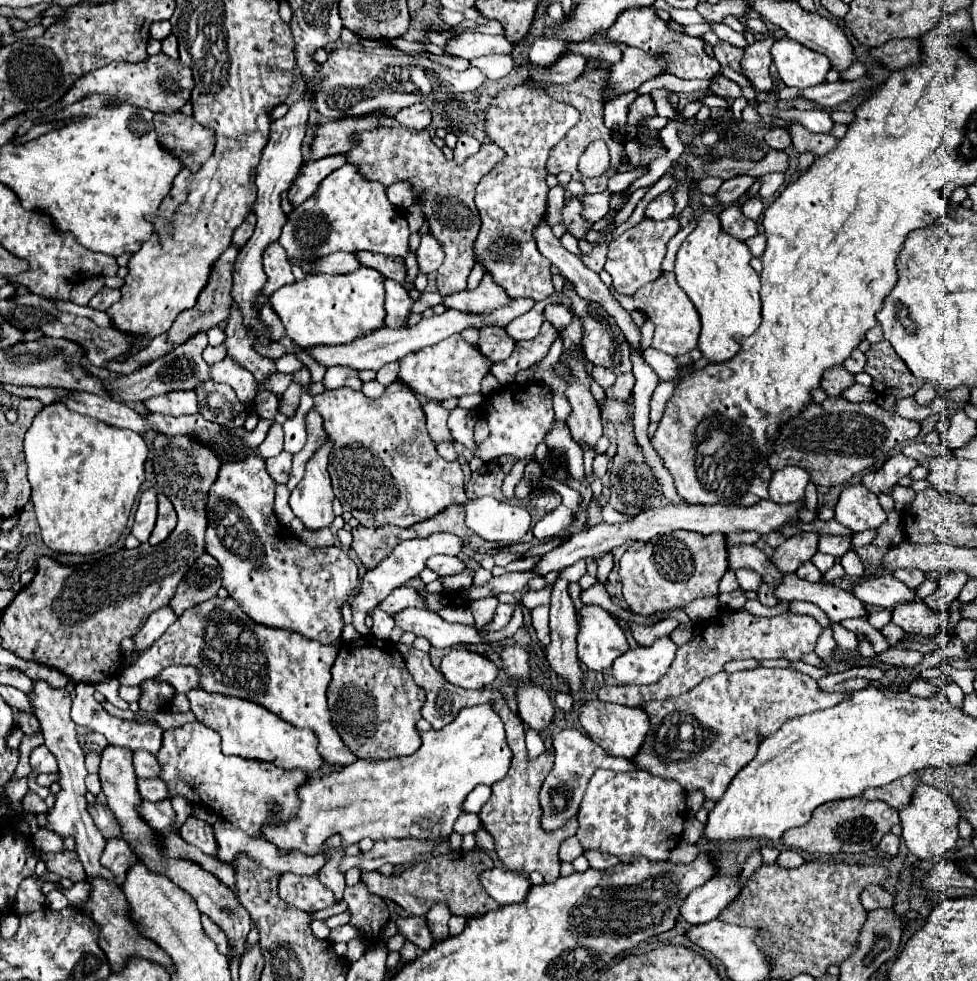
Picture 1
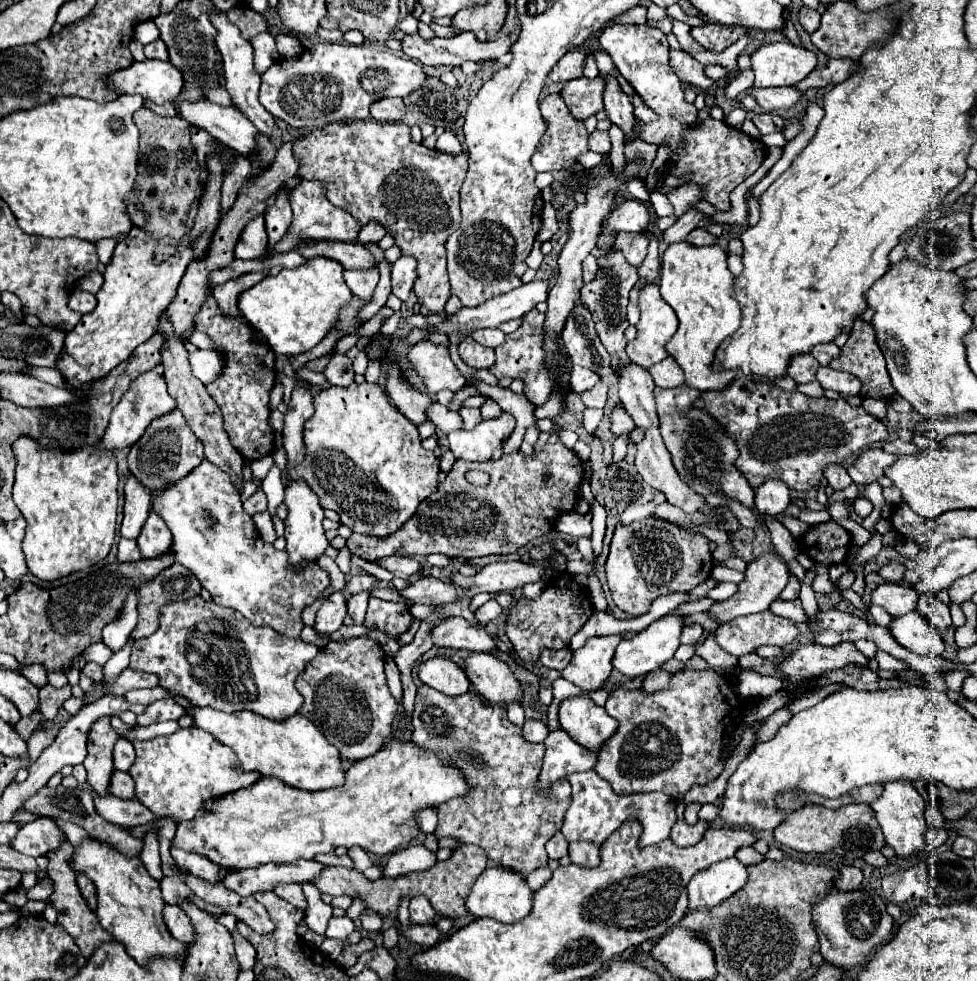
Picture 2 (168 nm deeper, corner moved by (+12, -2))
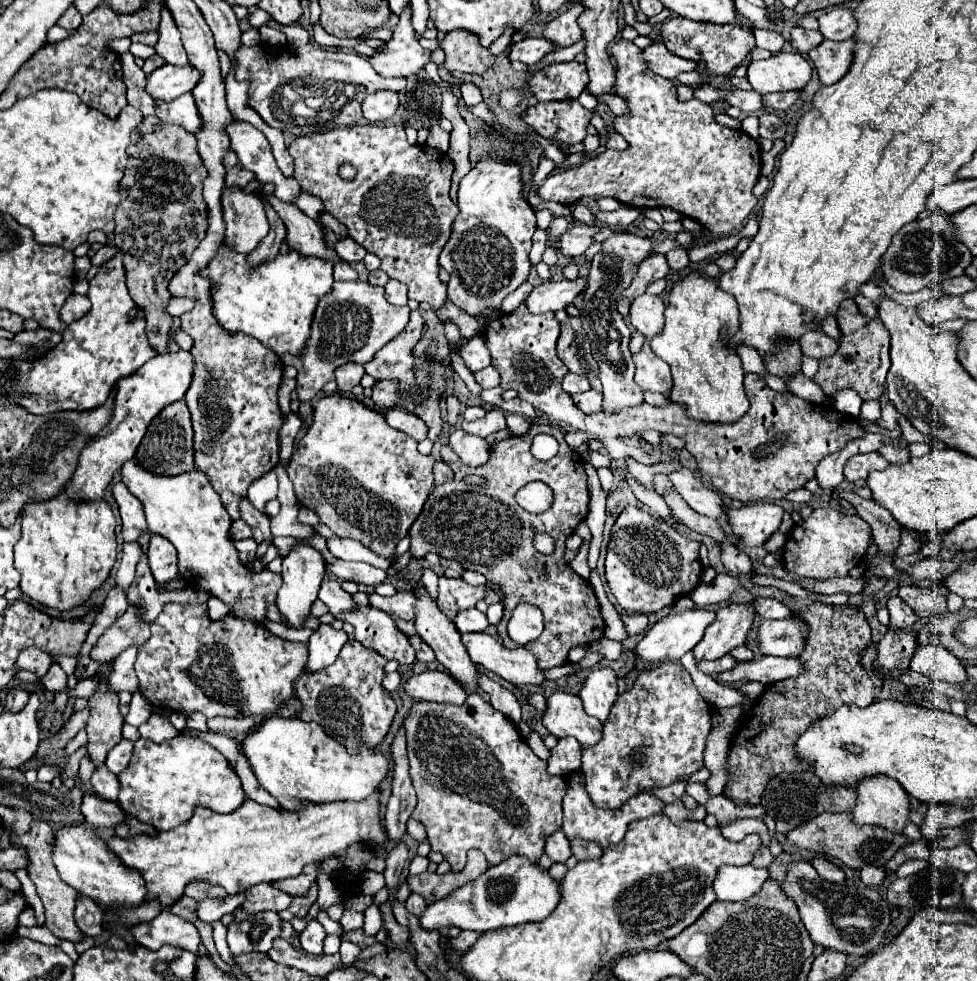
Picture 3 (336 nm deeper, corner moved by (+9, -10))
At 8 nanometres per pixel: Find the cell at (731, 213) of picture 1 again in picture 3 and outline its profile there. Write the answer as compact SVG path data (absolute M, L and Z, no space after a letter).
M675 249L675 251L669 251L667 253L667 259L669 259L669 267L679 271L679 269L685 269L691 261L689 261L689 251L687 249Z

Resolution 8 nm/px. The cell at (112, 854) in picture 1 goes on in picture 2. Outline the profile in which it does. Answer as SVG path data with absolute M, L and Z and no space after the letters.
M78 875L76 881L78 881L80 893L82 893L82 897L86 899L88 907L90 907L92 911L96 911L96 889L94 889L94 883L92 883L86 875Z

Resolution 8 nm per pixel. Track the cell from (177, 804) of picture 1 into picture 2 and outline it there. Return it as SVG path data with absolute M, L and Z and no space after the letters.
M148 831L144 837L144 849L140 853L140 859L144 861L146 869L154 875L156 881L162 881L162 869L160 869L160 855L158 855L158 837L156 831Z

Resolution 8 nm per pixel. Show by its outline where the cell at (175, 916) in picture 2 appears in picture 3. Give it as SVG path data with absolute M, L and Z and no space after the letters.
M163 909L163 913L159 913L149 923L133 925L131 933L135 935L135 939L143 947L147 947L151 951L161 949L163 945L171 945L171 947L177 947L177 949L197 953L199 945L201 945L197 927L183 917L169 913L167 909Z

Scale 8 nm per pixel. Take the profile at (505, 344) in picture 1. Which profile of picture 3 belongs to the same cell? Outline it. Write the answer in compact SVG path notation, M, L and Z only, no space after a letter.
M493 365L485 367L483 371L477 371L475 373L475 381L481 385L481 387L497 387L499 385L499 373L495 371Z

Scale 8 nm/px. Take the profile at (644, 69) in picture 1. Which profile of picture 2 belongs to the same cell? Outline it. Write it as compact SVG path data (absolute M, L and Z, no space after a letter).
M578 77L562 85L560 97L564 97L564 103L574 115L574 119L586 121L590 115L602 111L602 95L604 95L604 81L600 77L586 79Z

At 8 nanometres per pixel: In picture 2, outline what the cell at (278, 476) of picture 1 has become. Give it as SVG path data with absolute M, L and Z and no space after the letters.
M260 489L258 493L254 493L252 497L248 497L248 501L244 501L244 511L250 515L250 517L254 517L256 513L262 513L262 511L266 511L266 495L264 495L264 491Z

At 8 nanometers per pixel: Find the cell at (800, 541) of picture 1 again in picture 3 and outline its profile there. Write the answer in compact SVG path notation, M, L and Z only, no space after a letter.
M729 603L715 611L715 621L705 629L703 639L693 647L695 659L719 659L733 647L745 643L757 619L755 603Z

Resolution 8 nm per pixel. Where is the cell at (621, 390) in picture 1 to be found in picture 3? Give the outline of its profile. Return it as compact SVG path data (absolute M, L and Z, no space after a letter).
M587 391L587 393L579 393L579 395L573 395L573 401L575 405L585 411L585 413L597 413L601 411L603 407L603 395L597 393L597 391Z

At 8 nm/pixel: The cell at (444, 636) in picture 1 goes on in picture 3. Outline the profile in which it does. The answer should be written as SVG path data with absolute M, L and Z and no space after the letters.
M465 633L463 645L469 651L473 663L497 673L513 685L543 683L543 673L535 665L535 657L523 647L511 651L487 633Z

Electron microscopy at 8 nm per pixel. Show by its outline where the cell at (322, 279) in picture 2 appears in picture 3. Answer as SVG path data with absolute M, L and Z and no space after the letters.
M223 245L201 275L215 285L211 297L215 301L213 311L215 317L219 317L219 323L227 331L253 335L279 357L301 355L311 335L317 303L333 291L333 265L317 257L303 257L297 251L289 251L287 255L279 255L273 263L251 269L243 255Z

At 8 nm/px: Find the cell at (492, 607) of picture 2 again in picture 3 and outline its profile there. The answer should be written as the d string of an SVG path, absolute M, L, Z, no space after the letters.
M475 607L473 609L467 609L467 611L461 611L455 619L455 627L461 631L461 633L473 633L473 631L485 631L489 627L489 621L487 621L487 615L477 611Z

